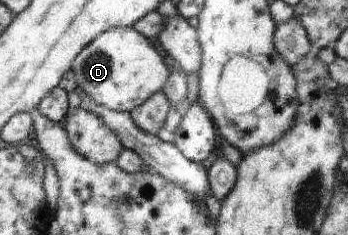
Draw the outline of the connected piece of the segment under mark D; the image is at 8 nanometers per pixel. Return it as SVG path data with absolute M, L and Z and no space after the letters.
M115 27L97 35L77 55L72 71L77 86L97 105L117 112L131 112L143 105L153 93L162 91L171 71L167 70L163 55L157 53L151 41L133 27Z

